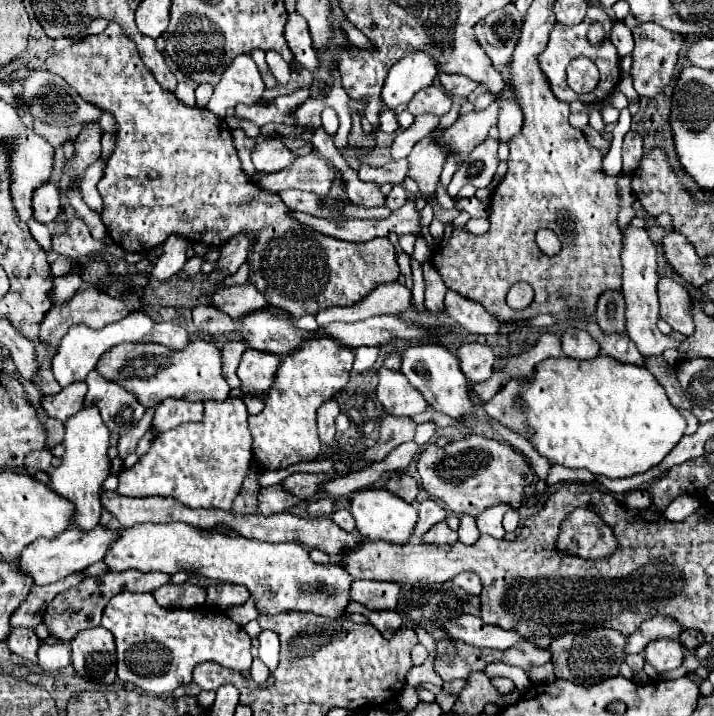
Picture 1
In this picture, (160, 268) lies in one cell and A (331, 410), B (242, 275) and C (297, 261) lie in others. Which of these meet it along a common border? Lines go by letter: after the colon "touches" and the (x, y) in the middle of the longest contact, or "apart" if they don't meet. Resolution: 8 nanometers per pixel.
A: apart
B: apart
C: touches (179, 234)

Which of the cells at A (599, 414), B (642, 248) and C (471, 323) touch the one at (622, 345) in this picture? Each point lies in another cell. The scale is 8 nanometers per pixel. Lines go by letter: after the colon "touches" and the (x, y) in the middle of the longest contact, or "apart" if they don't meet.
A: touches (621, 361)
B: touches (636, 346)
C: apart

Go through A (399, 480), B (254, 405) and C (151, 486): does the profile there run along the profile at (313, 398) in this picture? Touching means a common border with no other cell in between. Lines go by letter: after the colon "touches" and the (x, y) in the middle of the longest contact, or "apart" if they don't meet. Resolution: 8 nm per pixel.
A: apart
B: touches (260, 410)
C: touches (251, 438)

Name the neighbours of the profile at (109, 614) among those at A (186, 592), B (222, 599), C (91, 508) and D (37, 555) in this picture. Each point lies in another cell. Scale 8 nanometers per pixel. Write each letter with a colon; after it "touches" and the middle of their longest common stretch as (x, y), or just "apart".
A: touches (173, 608)
B: touches (215, 607)
C: apart
D: apart

